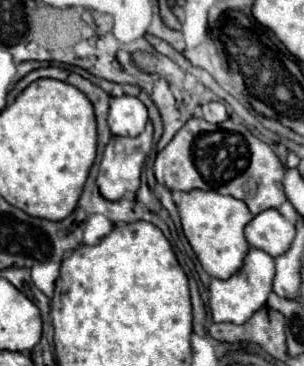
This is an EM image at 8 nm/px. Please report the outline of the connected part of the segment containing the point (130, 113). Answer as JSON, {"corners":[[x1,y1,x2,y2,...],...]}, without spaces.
{"corners":[[133,96,111,98,109,128,115,136,137,136,147,124,147,108]]}

